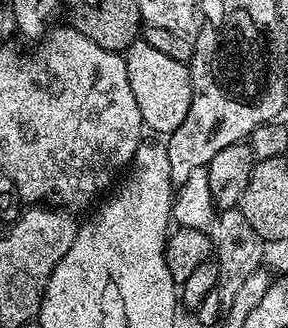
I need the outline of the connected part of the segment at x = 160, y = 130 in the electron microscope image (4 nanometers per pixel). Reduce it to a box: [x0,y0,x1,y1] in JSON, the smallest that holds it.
[125,38,191,136]

